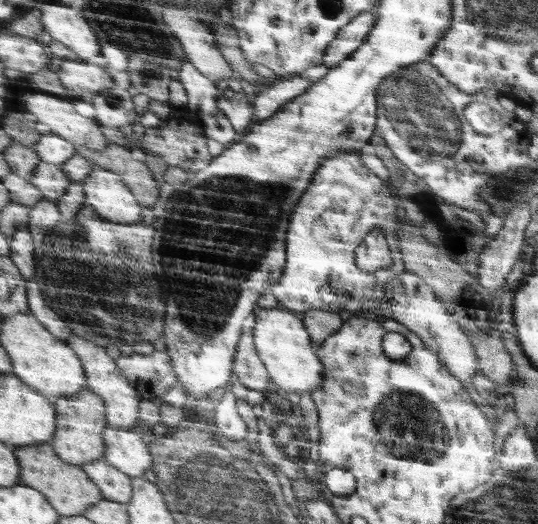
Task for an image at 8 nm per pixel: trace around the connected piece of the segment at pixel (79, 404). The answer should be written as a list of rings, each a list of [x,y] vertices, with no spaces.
[[[89,389],[73,397],[59,397],[53,401],[57,411],[57,430],[48,444],[67,463],[77,466],[104,459],[106,451],[105,431],[107,430],[106,406],[102,396]]]

